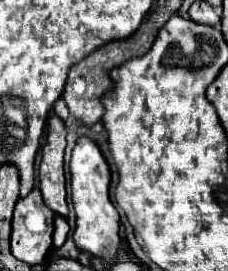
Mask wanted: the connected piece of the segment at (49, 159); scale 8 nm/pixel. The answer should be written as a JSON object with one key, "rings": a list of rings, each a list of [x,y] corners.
{"rings":[[[51,113],[47,127],[47,143],[43,145],[43,159],[39,165],[39,189],[43,201],[57,215],[67,217],[69,207],[65,201],[65,175],[63,175],[63,151],[65,151],[65,125]]]}

